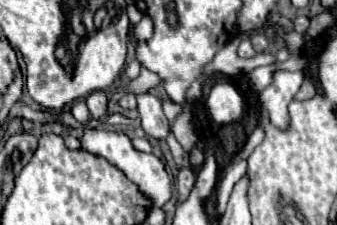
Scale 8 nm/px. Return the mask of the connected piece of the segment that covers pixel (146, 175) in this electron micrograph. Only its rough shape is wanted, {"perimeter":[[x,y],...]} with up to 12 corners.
{"perimeter":[[84,99],[70,107],[85,123],[82,147],[106,157],[156,207],[172,199],[164,161],[134,149],[124,133],[89,128]]}

